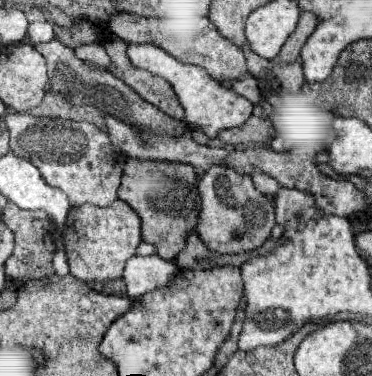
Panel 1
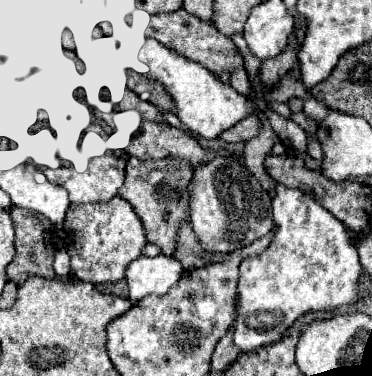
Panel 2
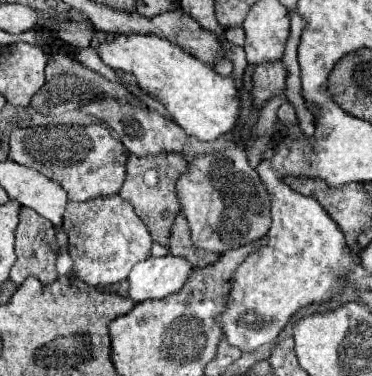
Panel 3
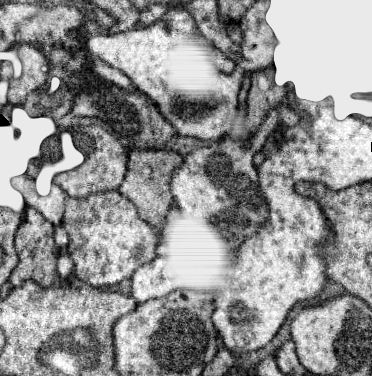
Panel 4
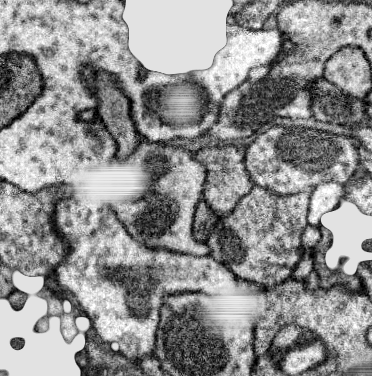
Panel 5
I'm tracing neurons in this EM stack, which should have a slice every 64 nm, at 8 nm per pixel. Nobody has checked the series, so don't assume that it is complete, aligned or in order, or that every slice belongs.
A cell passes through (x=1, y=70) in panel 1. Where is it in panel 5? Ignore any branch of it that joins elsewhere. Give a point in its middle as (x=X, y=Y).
(x=348, y=69)

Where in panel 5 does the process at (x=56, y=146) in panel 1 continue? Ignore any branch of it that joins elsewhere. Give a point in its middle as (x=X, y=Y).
(x=287, y=161)

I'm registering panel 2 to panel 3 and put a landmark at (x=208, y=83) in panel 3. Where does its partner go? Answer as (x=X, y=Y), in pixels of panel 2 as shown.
(x=208, y=83)

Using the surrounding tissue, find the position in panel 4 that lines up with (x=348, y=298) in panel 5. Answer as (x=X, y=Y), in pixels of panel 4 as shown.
(x=23, y=298)

